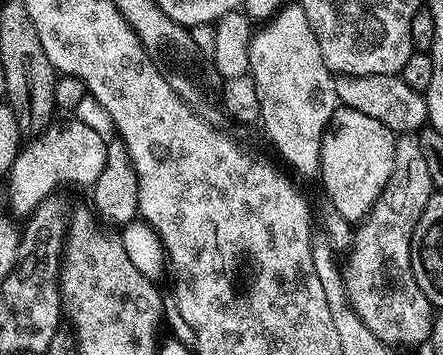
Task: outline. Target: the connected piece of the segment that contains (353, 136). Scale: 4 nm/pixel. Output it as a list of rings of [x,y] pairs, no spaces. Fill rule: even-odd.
[[[339,106],[332,114],[330,125],[322,136],[322,149],[320,150],[320,181],[326,191],[329,207],[335,208],[345,220],[360,222],[370,212],[371,206],[378,201],[378,195],[384,190],[388,178],[394,169],[394,142],[396,136],[376,118],[368,118],[368,114],[360,114],[360,110],[352,110]]]

